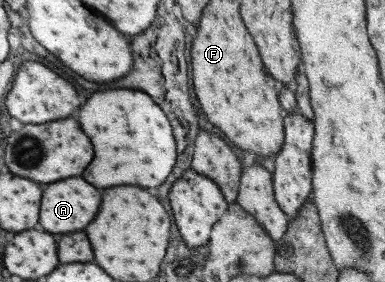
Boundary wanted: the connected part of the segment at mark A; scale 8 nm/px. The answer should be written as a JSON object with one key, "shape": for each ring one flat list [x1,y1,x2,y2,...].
{"shape":[[70,177,64,181,56,181,52,185,46,185,42,191,38,225,42,227,42,231,48,233,72,233,84,229,92,221,92,217,98,211,98,205,100,205,100,191,88,185,84,179]]}

